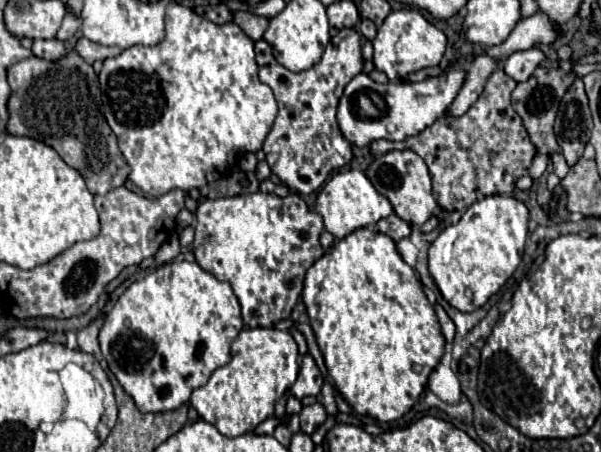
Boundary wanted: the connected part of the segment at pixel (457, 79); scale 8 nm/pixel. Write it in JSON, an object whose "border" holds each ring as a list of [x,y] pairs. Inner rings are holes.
{"border":[[[461,57],[435,77],[429,77],[419,83],[375,83],[367,73],[359,73],[351,79],[351,83],[345,87],[345,93],[339,101],[337,109],[337,123],[347,137],[357,147],[365,147],[371,141],[377,139],[391,139],[401,141],[403,137],[421,133],[429,125],[433,125],[453,103],[459,89],[465,83],[467,77],[467,63],[473,57]]]}

